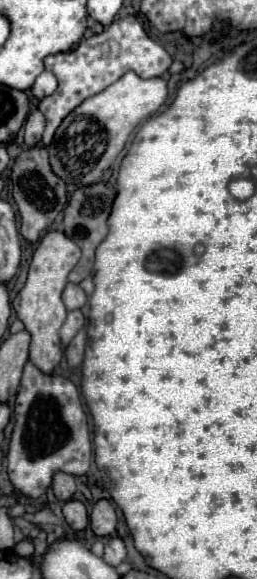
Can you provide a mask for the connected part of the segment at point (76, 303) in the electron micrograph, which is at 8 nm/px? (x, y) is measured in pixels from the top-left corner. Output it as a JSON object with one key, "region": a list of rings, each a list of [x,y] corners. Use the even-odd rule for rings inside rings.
{"region":[[[67,283],[65,291],[63,291],[63,303],[65,303],[65,307],[69,311],[71,309],[81,309],[87,303],[87,295],[85,295],[85,291],[79,285]]]}

